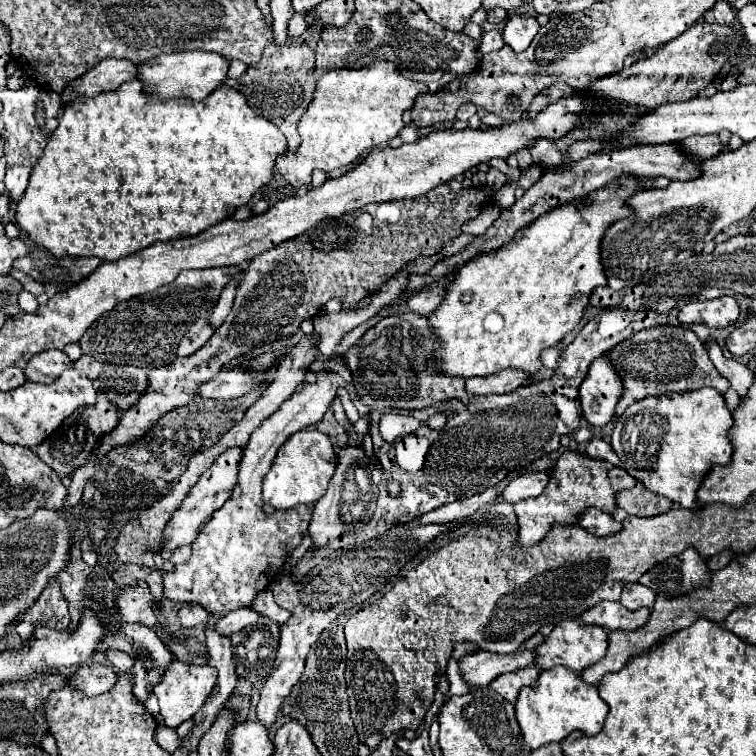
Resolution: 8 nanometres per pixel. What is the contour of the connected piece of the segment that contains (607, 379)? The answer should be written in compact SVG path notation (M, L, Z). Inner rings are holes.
M607 354L599 356L591 368L587 378L579 388L583 418L591 426L605 426L615 412L623 386L619 386L619 378L615 378L615 370L611 370L607 362Z

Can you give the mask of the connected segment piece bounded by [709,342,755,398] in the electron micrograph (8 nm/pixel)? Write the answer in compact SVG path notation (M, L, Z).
M715 342L709 344L709 358L711 358L711 362L715 364L715 368L719 370L719 374L729 380L731 388L733 388L741 398L745 398L745 394L749 392L751 384L755 382L755 372L753 372L751 368L747 368L745 364L737 362L737 360L727 360L727 358L721 354L719 344L715 344Z

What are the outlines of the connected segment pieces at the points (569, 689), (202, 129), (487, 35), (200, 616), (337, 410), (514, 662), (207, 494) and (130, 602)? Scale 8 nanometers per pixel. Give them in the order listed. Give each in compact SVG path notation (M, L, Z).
M565 666L541 670L535 684L519 692L515 704L515 714L523 732L523 740L531 748L541 748L543 744L551 744L551 742L561 742L575 730L589 736L599 734L607 712L609 706L599 698L597 688L587 684L579 674L575 674Z
M129 80L113 92L97 94L95 98L79 98L75 104L63 108L63 112L59 116L59 128L51 134L43 156L39 158L39 162L31 170L29 186L27 186L25 194L21 196L21 200L17 202L15 220L17 220L19 228L25 232L25 236L29 236L35 244L47 248L55 258L95 256L103 262L113 262L113 260L119 260L127 254L139 252L155 242L167 242L173 238L195 236L195 234L207 230L209 226L233 216L239 206L249 204L249 200L263 186L269 184L269 180L273 178L275 160L279 156L283 156L285 152L287 152L287 142L285 142L285 136L281 134L281 130L275 124L267 122L263 116L257 116L251 110L251 106L247 104L245 96L229 86L217 86L217 90L213 90L211 96L205 98L205 102L181 100L181 98L157 100L157 98L151 98L147 94L145 96L141 94L141 82Z
M487 30L483 32L483 38L481 38L481 46L479 46L479 54L487 54L487 52L493 52L493 50L501 50L505 46L501 34L497 30Z
M183 604L179 608L179 622L185 628L201 626L201 624L207 622L207 618L209 618L209 612L199 604Z
M338 395L333 400L333 414L335 414L337 422L339 422L339 424L343 424L343 428L349 432L349 430L351 430L351 426L347 424L347 416L345 416L345 412L343 412L341 399Z
M519 648L517 652L511 652L511 654L477 652L477 654L469 654L469 656L461 658L459 670L461 670L461 676L465 678L465 682L483 688L501 674L533 666L535 656L537 656L537 652L527 650L527 648Z
M243 448L225 450L213 462L213 466L203 474L203 478L199 478L199 482L195 484L195 488L191 490L191 494L185 498L183 506L171 516L171 522L167 524L167 530L165 530L165 538L167 538L165 548L175 550L175 548L179 548L183 544L191 544L197 538L197 534L201 532L201 528L211 520L213 512L219 510L231 498L231 490L237 484L237 472L239 472L241 456L243 456Z
M139 582L137 586L117 588L117 608L127 622L143 622L149 628L155 626L153 602L145 582Z

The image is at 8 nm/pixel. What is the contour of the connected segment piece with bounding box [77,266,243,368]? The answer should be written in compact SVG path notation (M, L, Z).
M241 266L211 268L209 272L181 272L177 280L165 288L135 296L117 304L107 314L99 316L77 342L83 354L105 364L131 364L139 368L165 366L177 358L177 348L187 326L217 304L223 288L237 278Z

